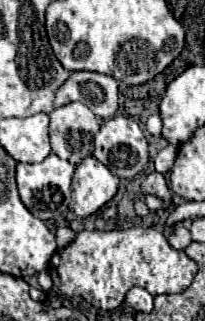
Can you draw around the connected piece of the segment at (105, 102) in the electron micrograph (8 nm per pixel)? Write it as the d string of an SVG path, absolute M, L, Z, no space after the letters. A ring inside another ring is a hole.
M73 72L59 88L55 106L65 106L75 100L89 106L99 118L113 118L119 106L119 82L99 72Z

